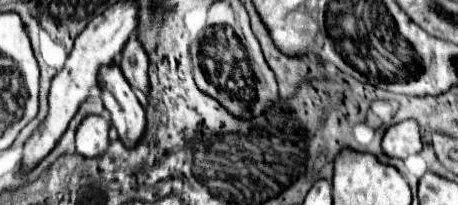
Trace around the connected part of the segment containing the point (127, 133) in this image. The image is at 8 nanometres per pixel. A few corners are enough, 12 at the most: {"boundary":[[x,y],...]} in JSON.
{"boundary":[[116,61],[100,67],[98,87],[112,125],[132,147],[144,107]]}

